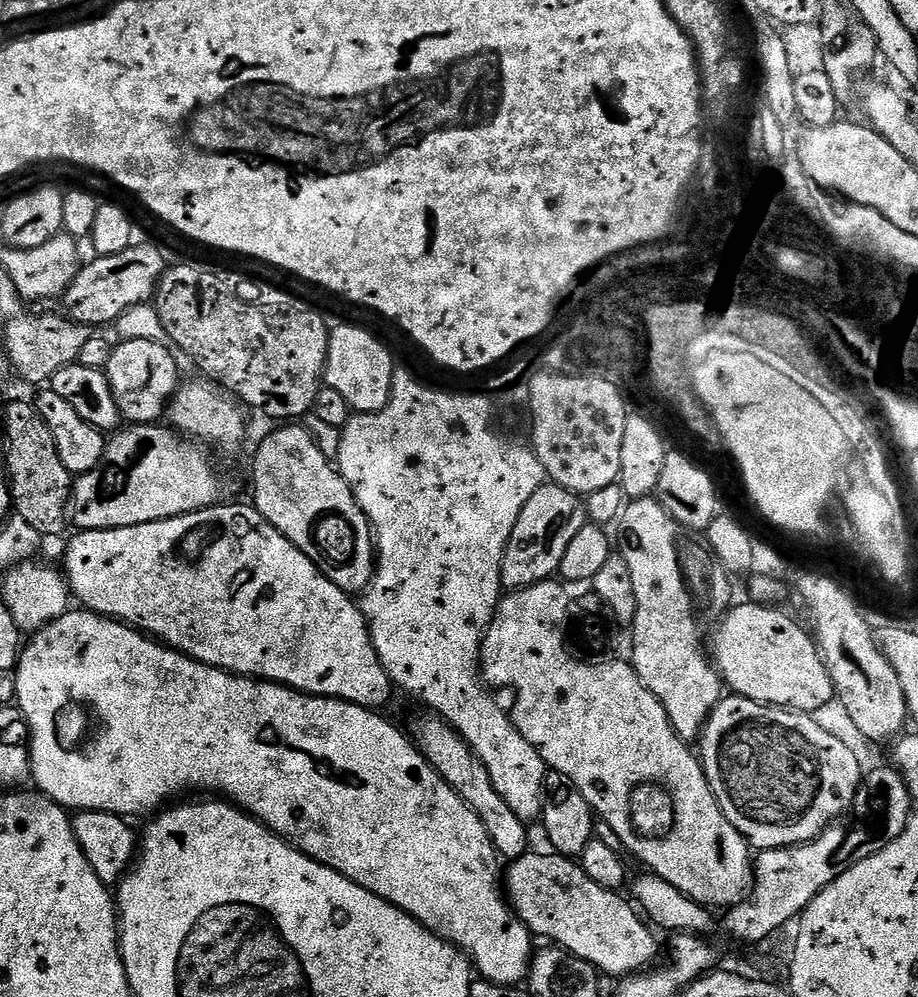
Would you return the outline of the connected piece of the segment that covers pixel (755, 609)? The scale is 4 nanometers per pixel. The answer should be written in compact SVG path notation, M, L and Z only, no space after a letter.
M751 602L739 604L716 625L716 641L710 644L723 683L727 687L729 684L737 696L794 712L816 714L819 708L833 703L832 679L809 629L779 612L779 607Z

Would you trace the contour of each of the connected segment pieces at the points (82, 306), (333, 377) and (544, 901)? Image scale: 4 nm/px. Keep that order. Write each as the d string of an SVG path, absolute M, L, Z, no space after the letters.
M136 242L131 248L122 250L122 254L96 256L89 264L87 261L81 267L74 282L70 282L70 286L64 291L63 315L75 324L115 325L116 319L127 308L147 304L155 297L156 288L160 285L160 279L164 277L165 271L164 256L152 244Z
M344 324L341 328L333 327L329 331L324 384L338 390L338 394L350 402L353 413L377 412L385 408L392 397L393 371L394 363L387 346L366 329Z
M529 850L522 858L511 861L502 880L512 911L528 927L533 937L545 936L548 939L545 941L563 948L571 956L590 962L605 977L623 978L647 969L655 961L652 959L656 956L657 933L645 923L641 913L631 903L628 905L620 897L619 891L598 886L598 882L587 876L575 859L545 852Z

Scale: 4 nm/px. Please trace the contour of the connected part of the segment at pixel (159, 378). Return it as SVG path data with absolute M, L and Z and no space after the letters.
M120 340L112 349L106 373L114 402L128 424L157 423L182 384L182 370L174 362L170 350L166 346L158 346L158 342L145 340Z

